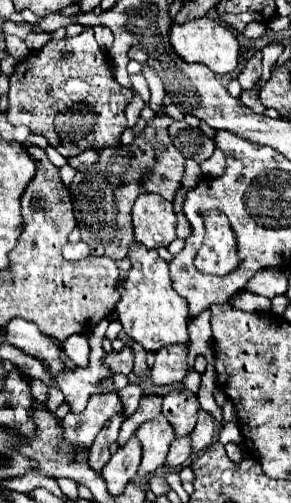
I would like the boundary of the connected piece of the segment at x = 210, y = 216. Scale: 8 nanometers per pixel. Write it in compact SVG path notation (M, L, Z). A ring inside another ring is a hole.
M209 210L203 212L203 220L207 234L195 256L197 270L215 276L225 276L237 270L241 258L237 256L237 242L227 216L223 212Z

